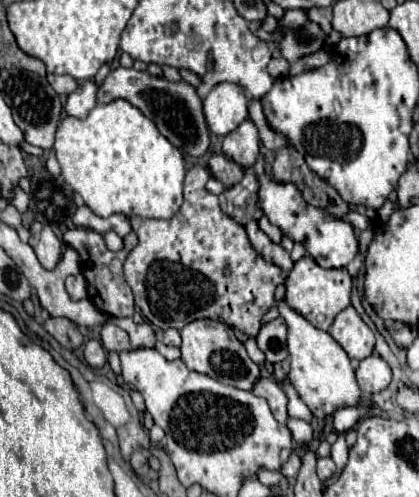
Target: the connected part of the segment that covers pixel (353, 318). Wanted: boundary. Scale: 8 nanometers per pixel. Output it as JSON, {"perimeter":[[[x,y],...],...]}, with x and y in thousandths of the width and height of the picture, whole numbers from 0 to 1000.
{"perimeter":[[[835,614],[811,626],[788,658],[788,674],[797,686],[831,710],[835,722],[869,722],[893,702],[893,670],[859,642],[850,622]]]}

